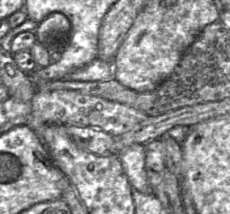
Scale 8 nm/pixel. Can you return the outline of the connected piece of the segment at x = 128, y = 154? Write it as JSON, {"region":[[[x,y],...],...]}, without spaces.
{"region":[[[132,144],[121,150],[117,157],[126,173],[132,189],[144,194],[154,193],[145,171],[145,145]]]}

